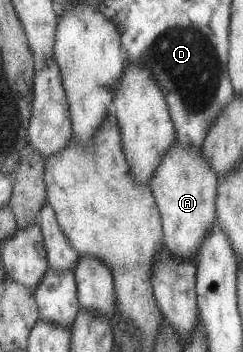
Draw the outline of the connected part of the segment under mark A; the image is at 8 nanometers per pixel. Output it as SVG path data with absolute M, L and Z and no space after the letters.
M175 141L159 161L153 177L149 179L149 187L160 215L163 243L167 251L179 259L195 260L205 235L216 219L216 175L207 165L201 149L183 149Z

